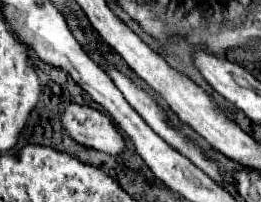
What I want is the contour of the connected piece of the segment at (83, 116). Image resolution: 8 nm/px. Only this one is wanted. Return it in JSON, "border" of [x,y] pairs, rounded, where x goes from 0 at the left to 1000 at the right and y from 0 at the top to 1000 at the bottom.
{"border":[[[268,510],[238,550],[230,599],[261,668],[307,718],[398,748],[414,767],[452,767],[475,738],[475,688],[460,649],[437,629],[414,569],[360,530]]]}

